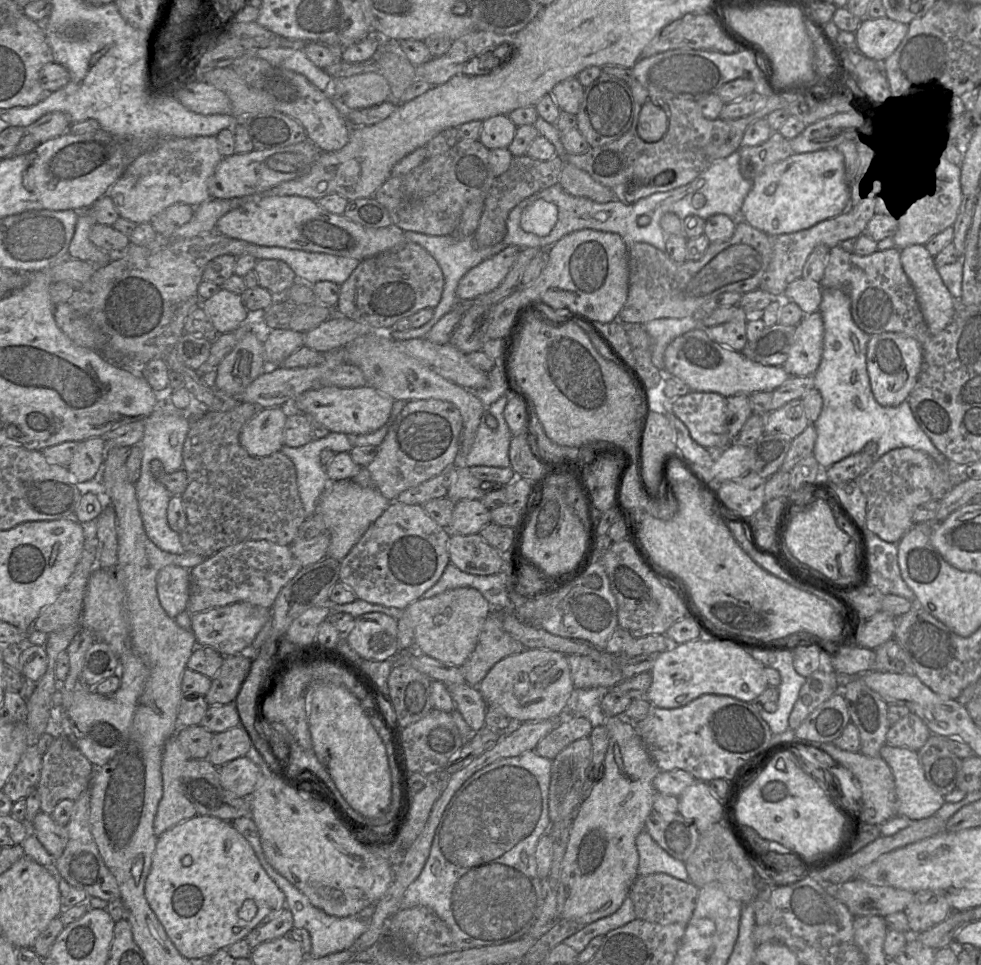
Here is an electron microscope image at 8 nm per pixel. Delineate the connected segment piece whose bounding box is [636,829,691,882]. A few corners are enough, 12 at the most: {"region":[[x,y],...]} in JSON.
{"region":[[646,829],[638,834],[638,876],[664,873],[691,882],[685,863]]}

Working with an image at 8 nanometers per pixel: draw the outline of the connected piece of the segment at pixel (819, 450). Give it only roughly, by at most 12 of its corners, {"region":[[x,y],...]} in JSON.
{"region":[[822,287],[823,406],[813,451],[823,468],[877,445],[946,466],[908,401],[883,407],[866,366],[870,336],[849,296]]}

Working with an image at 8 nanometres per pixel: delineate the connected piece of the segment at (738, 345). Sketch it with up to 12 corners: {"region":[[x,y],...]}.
{"region":[[745,310],[705,329],[715,342],[741,352],[748,341]]}

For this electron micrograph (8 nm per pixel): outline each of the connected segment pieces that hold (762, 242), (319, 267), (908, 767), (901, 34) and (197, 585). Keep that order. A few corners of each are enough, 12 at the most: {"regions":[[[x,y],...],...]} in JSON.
{"regions":[[[736,219],[697,261],[628,248],[623,324],[684,318],[759,288],[767,234]],[[251,244],[248,254],[282,260],[297,279],[344,283],[354,258]],[[885,744],[897,815],[934,815],[945,799],[927,782],[917,751]],[[863,18],[856,49],[883,62],[908,32],[908,24]],[[267,540],[190,570],[192,614],[239,602],[271,609],[302,569]]]}

